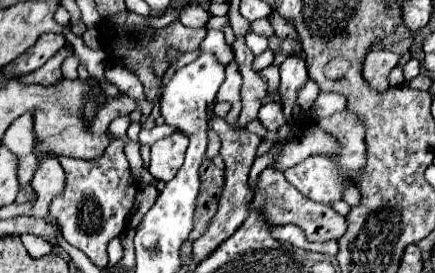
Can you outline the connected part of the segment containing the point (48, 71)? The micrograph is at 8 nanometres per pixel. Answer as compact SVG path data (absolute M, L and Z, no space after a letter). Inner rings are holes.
M62 49L58 51L48 63L44 63L40 69L28 73L28 75L22 75L18 81L20 83L40 83L40 85L54 85L62 79L62 73L60 73L60 65L62 61L70 55L70 51Z

